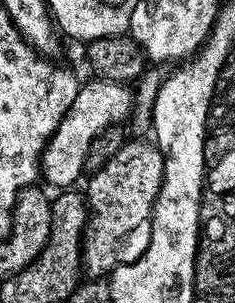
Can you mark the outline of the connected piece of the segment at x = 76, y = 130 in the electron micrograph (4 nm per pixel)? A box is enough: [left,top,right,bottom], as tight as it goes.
[40,79,134,187]

